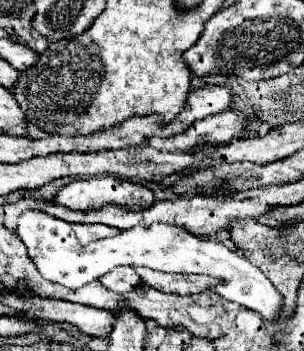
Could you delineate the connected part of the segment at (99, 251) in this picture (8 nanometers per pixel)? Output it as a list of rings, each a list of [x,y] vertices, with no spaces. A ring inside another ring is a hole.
[[[26,211],[20,215],[18,221],[18,237],[26,245],[28,255],[36,263],[40,275],[68,289],[78,289],[90,281],[96,281],[114,267],[140,265],[164,273],[196,273],[196,275],[208,275],[220,279],[220,283],[212,285],[210,291],[216,291],[220,297],[234,301],[246,309],[258,311],[264,319],[270,321],[278,319],[280,309],[284,305],[282,295],[278,295],[278,291],[268,281],[268,277],[246,257],[226,249],[218,241],[190,235],[184,227],[162,225],[162,223],[154,223],[150,227],[132,227],[120,231],[110,239],[100,239],[82,247],[70,223],[54,219],[52,215],[46,215],[42,211]]]

